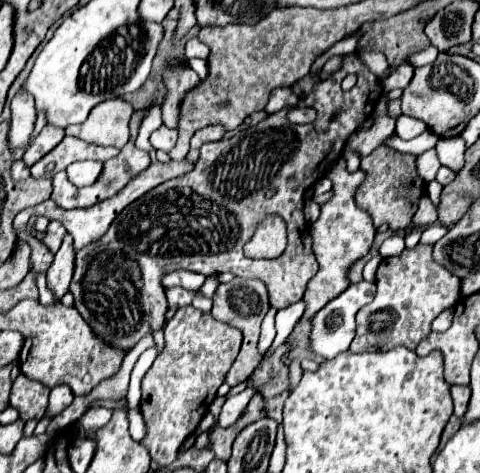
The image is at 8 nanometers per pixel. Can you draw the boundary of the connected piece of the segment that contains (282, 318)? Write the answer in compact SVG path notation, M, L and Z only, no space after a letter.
M300 300L300 302L292 304L292 306L288 306L288 308L278 310L278 314L276 314L276 332L278 332L278 334L276 334L276 338L274 338L269 350L264 354L264 358L268 358L278 346L284 344L284 340L288 338L288 334L292 332L292 328L296 326L296 322L300 320L304 308L306 308L306 306L304 306L304 302Z

